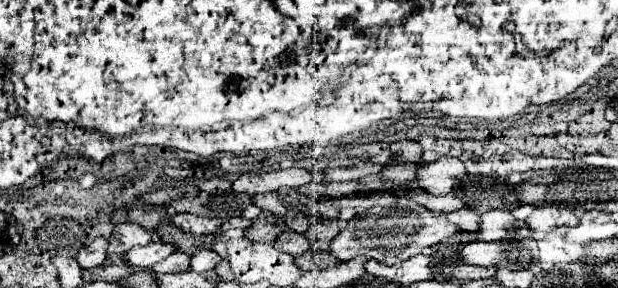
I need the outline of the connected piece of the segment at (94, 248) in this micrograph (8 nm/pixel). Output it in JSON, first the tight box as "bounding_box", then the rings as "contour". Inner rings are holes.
{"bounding_box":[76,237,108,269],"contour":[[[96,237],[90,245],[82,247],[80,253],[76,255],[76,261],[82,269],[90,269],[90,267],[98,267],[104,263],[104,259],[108,257],[108,241],[104,237]]]}

